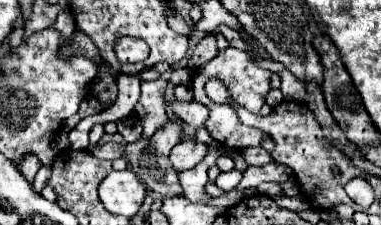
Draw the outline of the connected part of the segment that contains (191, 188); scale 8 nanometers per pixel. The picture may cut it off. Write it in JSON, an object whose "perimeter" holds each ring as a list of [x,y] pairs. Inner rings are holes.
{"perimeter":[[[224,147],[214,151],[214,153],[208,153],[202,163],[196,165],[196,169],[190,169],[190,171],[182,171],[178,177],[180,177],[180,183],[184,187],[184,197],[192,203],[198,203],[198,201],[208,201],[210,197],[204,195],[204,185],[208,183],[208,175],[206,171],[216,163],[216,159],[222,155],[222,153],[228,153]]]}

